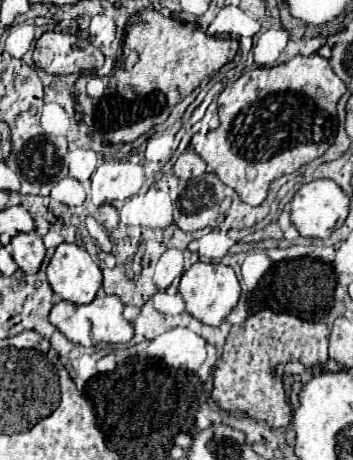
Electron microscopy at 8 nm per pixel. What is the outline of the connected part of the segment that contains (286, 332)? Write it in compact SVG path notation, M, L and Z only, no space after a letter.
M271 309L247 317L243 323L233 325L223 347L223 355L213 371L211 399L227 411L239 411L251 419L267 421L273 429L287 427L291 423L291 405L285 395L283 377L275 375L275 367L283 361L299 361L305 367L327 363L329 327L321 321L303 321L289 313L273 313Z

